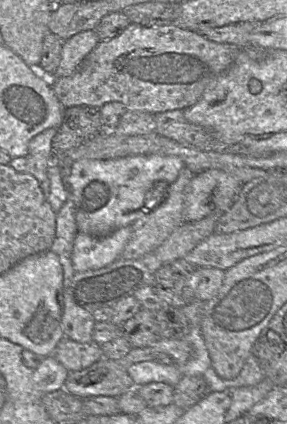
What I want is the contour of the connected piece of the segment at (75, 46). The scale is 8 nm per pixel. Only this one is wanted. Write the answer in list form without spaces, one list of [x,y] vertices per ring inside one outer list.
[[[94,29],[77,33],[64,41],[60,64],[52,77],[71,75],[99,42],[100,39]]]

